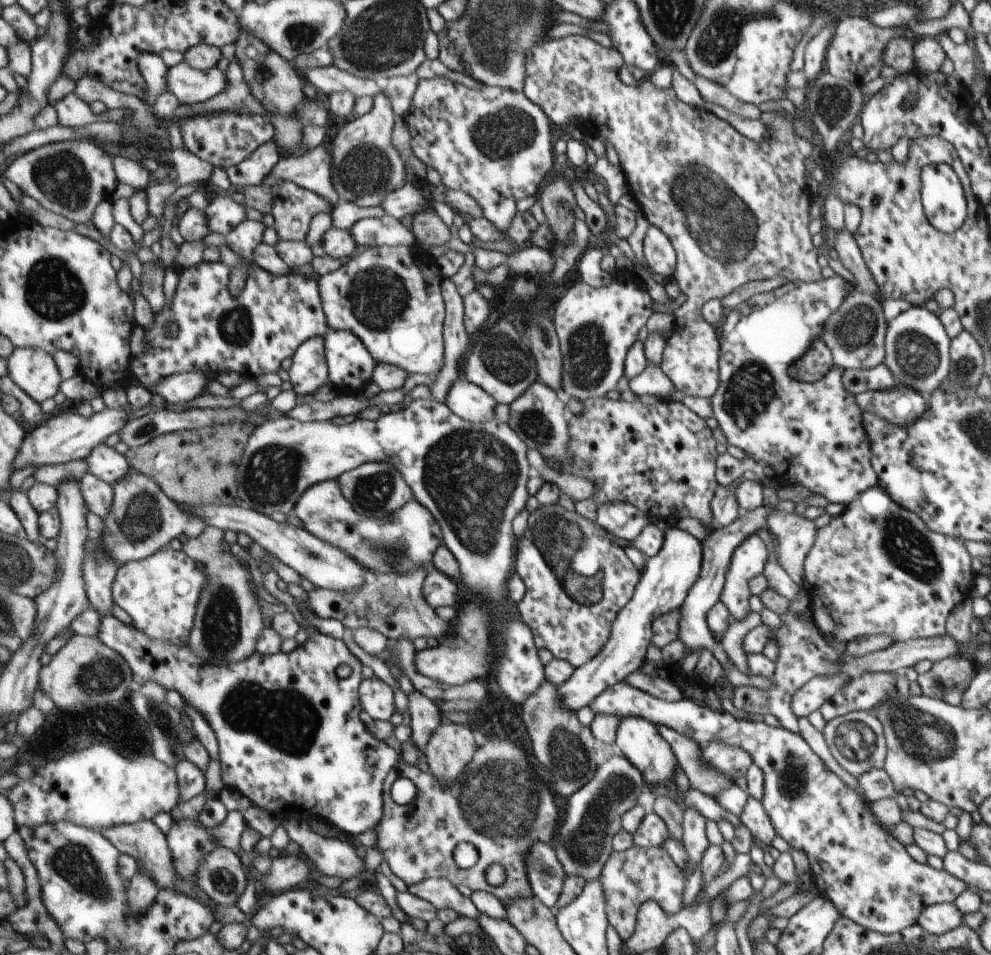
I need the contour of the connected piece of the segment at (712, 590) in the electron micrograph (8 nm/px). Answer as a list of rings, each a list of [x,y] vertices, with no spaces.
[[[777,501],[773,504],[763,504],[760,508],[756,507],[750,512],[741,512],[739,517],[736,518],[732,524],[724,526],[724,528],[714,529],[711,533],[702,541],[704,546],[703,553],[703,570],[701,572],[701,577],[694,588],[688,593],[686,600],[682,605],[679,606],[679,610],[683,611],[683,618],[681,619],[681,633],[679,639],[684,642],[684,648],[686,648],[686,654],[694,654],[698,650],[708,649],[716,657],[716,660],[720,662],[724,674],[728,676],[728,680],[734,687],[740,685],[752,685],[757,689],[767,690],[773,688],[773,683],[769,678],[764,676],[752,675],[748,676],[739,671],[739,668],[732,664],[729,660],[729,656],[724,650],[723,644],[716,642],[712,632],[708,628],[706,623],[708,611],[721,600],[722,587],[724,586],[725,576],[727,569],[729,568],[730,559],[734,550],[752,534],[756,534],[758,530],[762,528],[767,528],[768,514],[774,513],[776,510]]]

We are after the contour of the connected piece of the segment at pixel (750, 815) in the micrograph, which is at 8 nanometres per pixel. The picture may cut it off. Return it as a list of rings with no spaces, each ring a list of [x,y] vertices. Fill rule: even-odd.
[[[749,796],[744,806],[744,811],[740,814],[739,818],[756,840],[762,840],[768,844],[773,840],[775,826],[771,822],[771,819],[768,818],[762,800]]]

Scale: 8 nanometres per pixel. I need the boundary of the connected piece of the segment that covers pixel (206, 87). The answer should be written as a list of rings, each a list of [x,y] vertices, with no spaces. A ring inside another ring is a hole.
[[[185,61],[170,68],[168,80],[181,105],[202,104],[228,90],[228,76],[220,68],[204,70]]]

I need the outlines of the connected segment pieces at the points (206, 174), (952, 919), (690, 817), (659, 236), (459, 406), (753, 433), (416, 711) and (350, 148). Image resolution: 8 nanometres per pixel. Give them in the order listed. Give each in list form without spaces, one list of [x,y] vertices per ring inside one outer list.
[[[184,146],[173,151],[172,164],[178,172],[177,180],[182,187],[192,182],[210,182],[212,172],[216,166],[204,158],[194,154],[190,148]]]
[[[940,903],[923,910],[917,923],[932,934],[944,934],[962,926],[963,912],[955,903]]]
[[[686,808],[683,810],[682,828],[684,835],[682,836],[683,845],[688,854],[688,866],[684,868],[687,878],[696,870],[696,866],[701,862],[704,850],[709,845],[706,838],[706,822],[708,818],[704,818],[702,812],[694,810],[694,808]]]
[[[650,225],[643,241],[643,253],[646,264],[653,274],[665,282],[673,280],[677,265],[677,254],[668,237]]]
[[[464,376],[458,378],[456,382],[452,382],[443,403],[456,416],[473,423],[494,420],[495,408],[498,405],[496,400],[484,393],[480,386],[468,382]]]
[[[835,274],[832,278],[824,279],[820,282],[806,283],[802,281],[792,282],[779,286],[770,292],[756,294],[750,297],[746,302],[726,311],[726,320],[724,320],[724,328],[719,338],[719,385],[718,390],[714,396],[710,397],[710,404],[712,404],[712,414],[718,421],[720,430],[728,439],[728,444],[742,448],[746,452],[746,458],[752,458],[754,462],[764,462],[774,470],[777,486],[788,486],[788,484],[798,484],[804,486],[813,493],[813,495],[821,495],[829,502],[836,502],[842,504],[844,507],[852,504],[856,497],[860,497],[864,492],[879,484],[879,478],[874,466],[868,464],[868,452],[866,452],[866,430],[860,424],[860,406],[856,399],[856,395],[848,391],[845,385],[843,376],[844,370],[840,366],[833,366],[829,372],[820,380],[813,383],[805,383],[796,380],[791,376],[790,372],[793,365],[800,358],[806,354],[806,351],[811,348],[816,338],[823,338],[824,326],[827,325],[827,320],[840,308],[843,304],[844,298],[847,297],[852,284],[840,275]]]
[[[414,689],[408,695],[408,708],[411,718],[411,740],[422,752],[426,750],[426,744],[430,736],[440,723],[440,708],[430,698]]]
[[[381,92],[374,96],[374,103],[370,113],[348,122],[333,142],[334,186],[342,199],[356,203],[360,207],[380,206],[386,194],[400,190],[406,184],[404,160],[400,152],[392,146],[396,114],[388,98]]]

